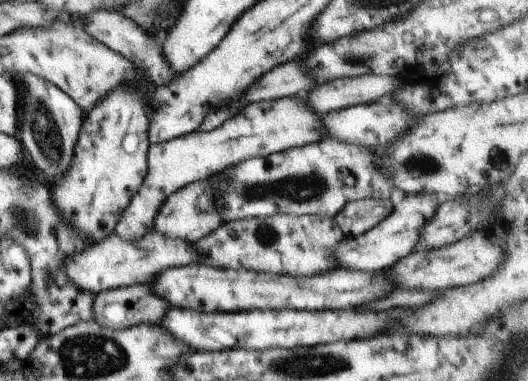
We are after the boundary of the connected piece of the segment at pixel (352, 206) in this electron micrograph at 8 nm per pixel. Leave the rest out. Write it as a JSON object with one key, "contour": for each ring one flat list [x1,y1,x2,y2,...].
{"contour":[[355,199,347,201,343,209,333,217,344,238,358,237,376,227,393,211,389,200]]}

